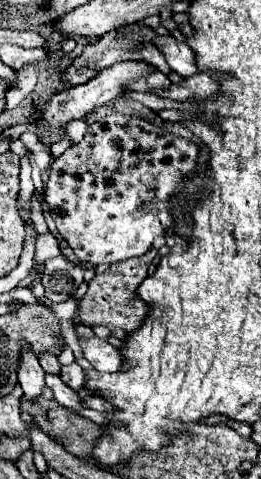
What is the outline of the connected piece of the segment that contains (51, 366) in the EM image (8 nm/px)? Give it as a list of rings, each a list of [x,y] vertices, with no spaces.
[[[38,354],[38,360],[40,360],[40,366],[44,368],[44,372],[52,372],[52,374],[58,374],[58,370],[60,370],[60,362],[58,362],[58,358],[56,356],[52,356],[52,354]]]

